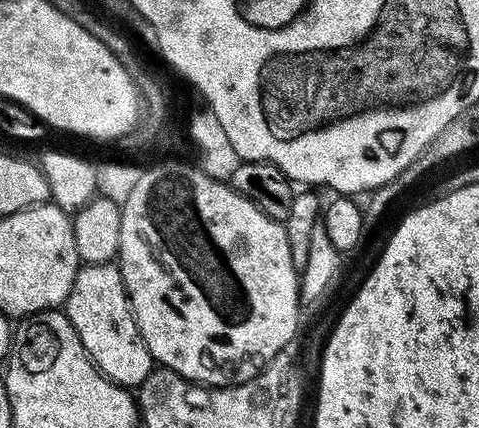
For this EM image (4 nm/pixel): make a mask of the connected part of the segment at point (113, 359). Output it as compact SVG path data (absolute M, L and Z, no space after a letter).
M115 262L80 265L71 295L65 303L65 313L85 352L108 380L119 386L138 388L150 376L153 359L139 334L135 313L131 310L123 277Z

